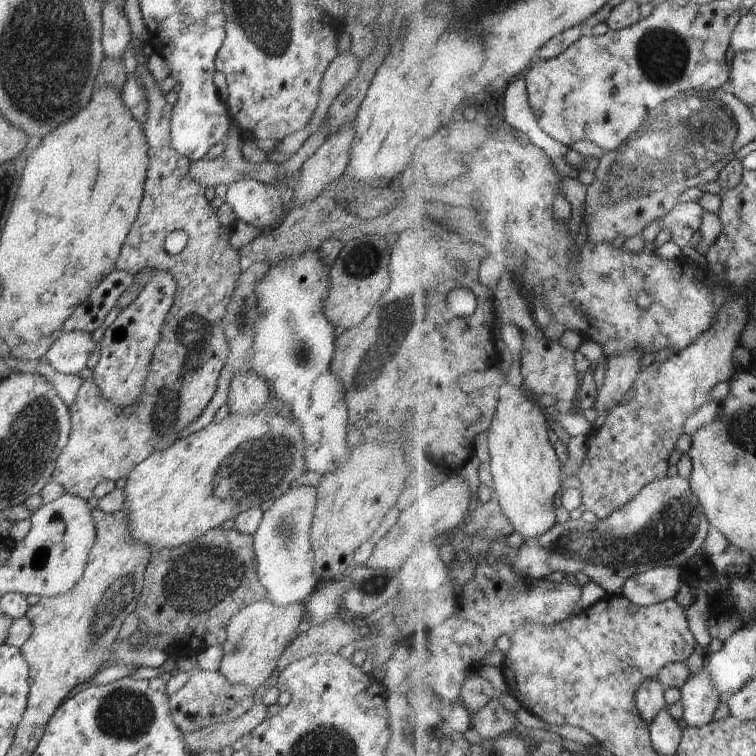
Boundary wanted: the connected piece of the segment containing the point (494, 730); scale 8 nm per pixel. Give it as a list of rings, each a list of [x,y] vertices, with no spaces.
[[[498,696],[493,699],[480,713],[473,716],[473,728],[480,733],[484,740],[496,740],[503,734],[510,734],[515,732],[515,721],[518,718],[515,713],[508,712],[500,702],[498,702]]]

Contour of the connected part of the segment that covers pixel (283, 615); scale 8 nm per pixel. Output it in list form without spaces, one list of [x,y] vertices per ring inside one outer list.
[[[266,598],[240,609],[240,612],[231,616],[228,623],[226,640],[221,646],[223,658],[219,671],[232,684],[244,684],[252,690],[265,684],[275,672],[282,652],[297,635],[298,624],[306,616],[304,612],[306,612],[306,606],[302,602],[278,606]]]

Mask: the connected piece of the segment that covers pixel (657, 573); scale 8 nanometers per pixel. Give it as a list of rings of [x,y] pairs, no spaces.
[[[662,566],[634,574],[624,584],[623,595],[640,607],[650,607],[675,599],[685,579],[683,569]]]

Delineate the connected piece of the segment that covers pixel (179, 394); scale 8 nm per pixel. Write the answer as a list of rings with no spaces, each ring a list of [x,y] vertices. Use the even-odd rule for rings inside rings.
[[[138,38],[132,39],[132,50],[138,60],[135,68],[138,76],[138,84],[142,86],[148,102],[148,118],[143,124],[144,134],[148,140],[149,167],[144,181],[144,196],[141,196],[140,210],[136,220],[130,227],[128,236],[120,249],[120,256],[116,260],[115,270],[127,272],[128,275],[136,274],[144,264],[149,264],[154,269],[168,272],[177,282],[174,304],[162,324],[160,330],[160,344],[156,346],[148,378],[144,382],[142,394],[136,400],[136,404],[128,408],[120,408],[106,400],[100,389],[94,382],[84,381],[80,386],[74,404],[69,407],[71,418],[71,431],[64,450],[56,459],[52,481],[58,482],[65,492],[74,496],[80,496],[87,500],[93,496],[97,484],[102,480],[117,481],[126,478],[137,464],[154,452],[160,452],[176,442],[178,434],[194,422],[208,406],[218,385],[220,370],[224,366],[224,360],[230,352],[226,334],[222,330],[222,320],[226,314],[226,306],[234,294],[236,280],[241,273],[239,264],[240,256],[229,242],[230,230],[217,218],[217,210],[212,208],[210,201],[206,199],[206,187],[194,182],[188,174],[191,160],[176,152],[172,146],[170,136],[170,119],[172,118],[172,106],[166,103],[165,95],[161,92],[148,67],[140,62],[144,56],[140,48]],[[174,230],[182,230],[188,236],[186,247],[177,255],[170,255],[164,249],[164,240]]]

